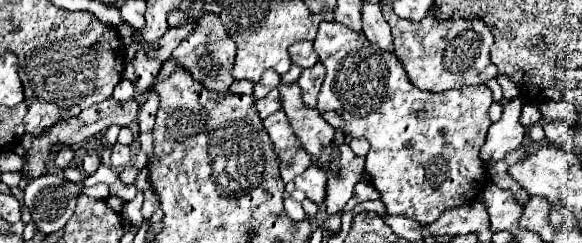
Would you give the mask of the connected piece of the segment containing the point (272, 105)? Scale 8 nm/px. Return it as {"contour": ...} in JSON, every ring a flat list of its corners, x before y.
{"contour":[[272,89,264,99,258,99,256,101,256,109,258,109,258,115,264,119,264,117,270,117,272,113,280,111,282,105,280,105,280,91,278,89]]}

